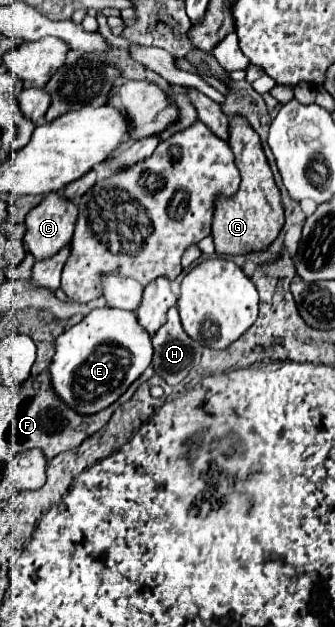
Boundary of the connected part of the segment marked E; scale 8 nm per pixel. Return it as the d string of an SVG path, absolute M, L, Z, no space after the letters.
M94 309L78 325L54 341L54 357L48 365L50 383L58 399L82 415L94 415L112 405L144 369L152 363L152 343L138 325L136 313L122 309Z

